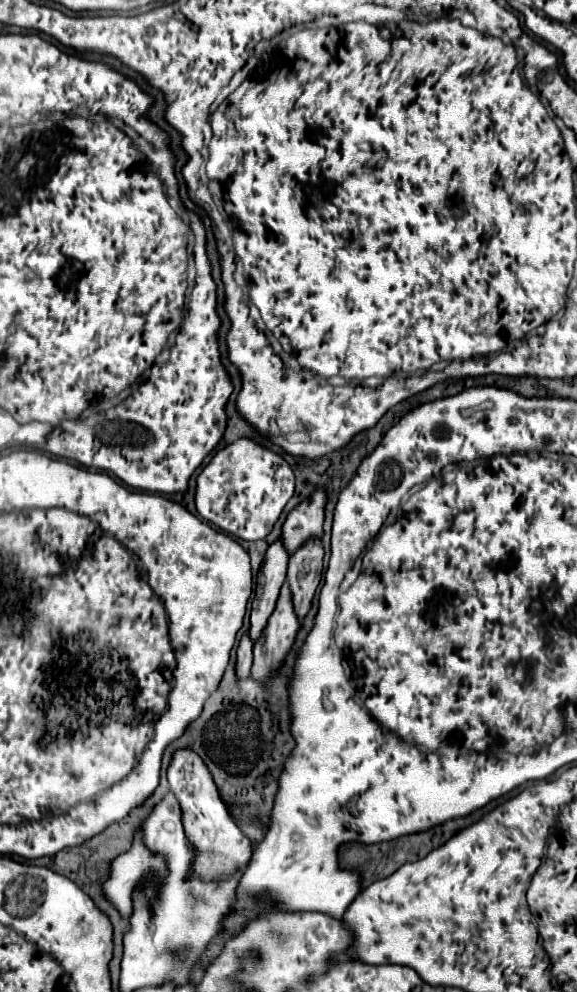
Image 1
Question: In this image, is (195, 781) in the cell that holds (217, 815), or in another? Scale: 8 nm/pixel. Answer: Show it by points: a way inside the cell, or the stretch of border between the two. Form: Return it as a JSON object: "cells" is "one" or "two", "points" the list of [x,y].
{"cells":"one","points":[[208,806]]}

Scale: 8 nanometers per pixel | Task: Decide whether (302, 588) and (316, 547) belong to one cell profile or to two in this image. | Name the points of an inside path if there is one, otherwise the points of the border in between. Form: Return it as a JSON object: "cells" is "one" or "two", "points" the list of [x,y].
{"cells":"one","points":[[310,578]]}

